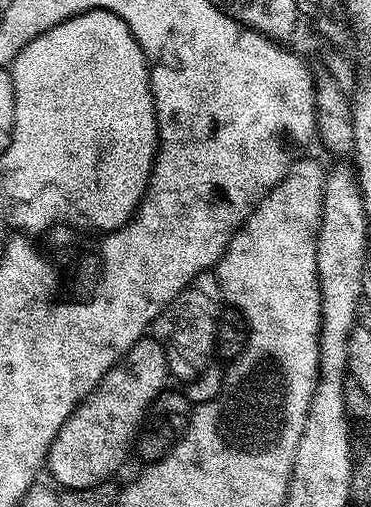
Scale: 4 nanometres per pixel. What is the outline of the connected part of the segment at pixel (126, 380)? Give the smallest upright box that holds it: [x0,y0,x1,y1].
[47,339,169,489]

